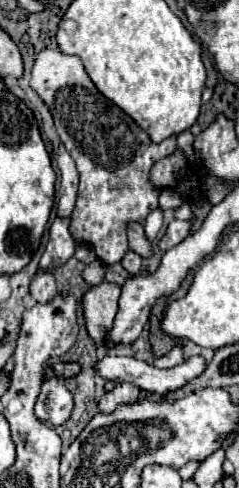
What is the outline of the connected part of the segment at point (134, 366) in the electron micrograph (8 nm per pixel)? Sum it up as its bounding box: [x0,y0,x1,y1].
[98,354,206,396]

